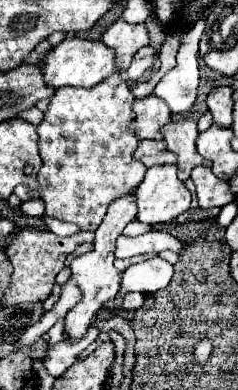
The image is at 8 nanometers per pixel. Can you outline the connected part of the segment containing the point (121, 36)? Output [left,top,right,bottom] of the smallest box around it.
[101,20,149,70]

